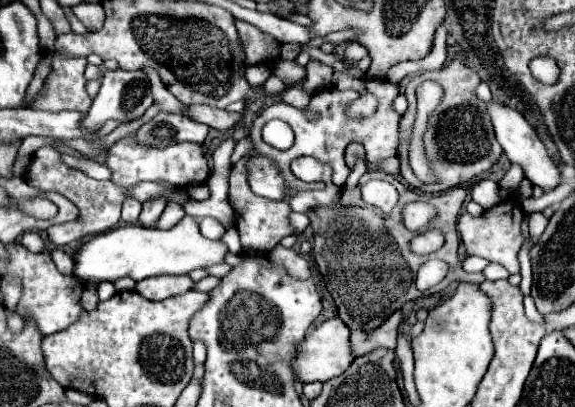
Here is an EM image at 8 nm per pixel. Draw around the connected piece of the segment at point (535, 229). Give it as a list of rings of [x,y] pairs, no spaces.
[[[531,213],[529,215],[529,233],[533,239],[539,239],[545,225],[547,225],[547,217],[543,213]]]

